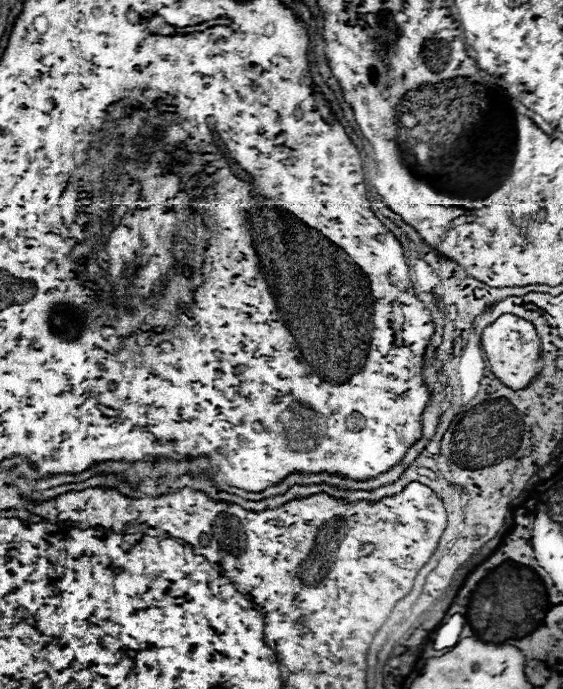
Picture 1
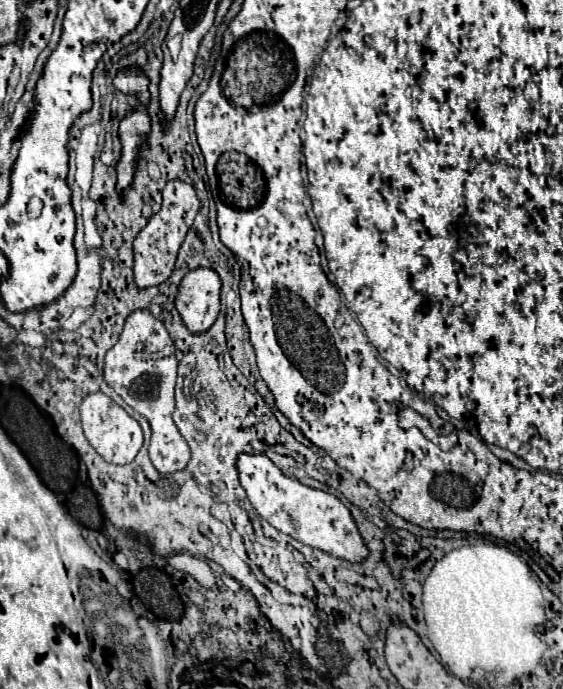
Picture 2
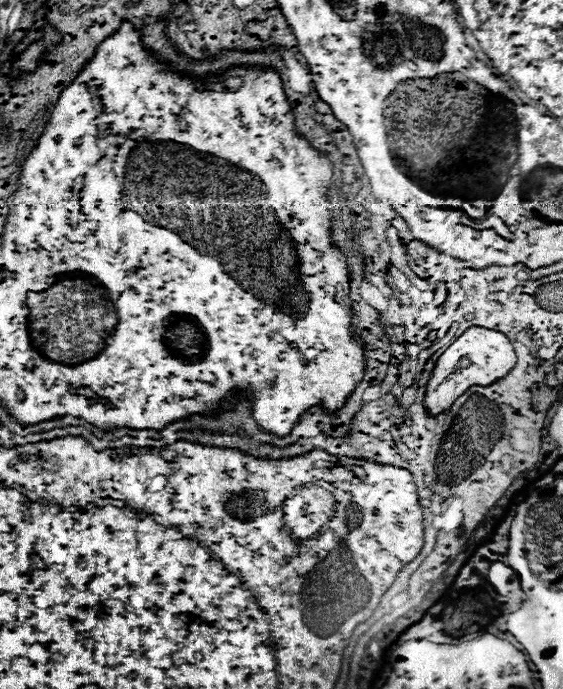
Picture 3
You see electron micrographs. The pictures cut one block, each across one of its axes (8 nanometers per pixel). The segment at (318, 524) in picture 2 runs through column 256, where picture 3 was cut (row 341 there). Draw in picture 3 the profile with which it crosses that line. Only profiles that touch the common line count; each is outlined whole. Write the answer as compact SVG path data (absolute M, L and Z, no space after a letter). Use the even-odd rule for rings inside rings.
M470 326L448 350L438 358L436 368L428 380L428 390L426 390L426 408L432 414L442 414L452 406L452 402L464 394L464 390L472 384L488 386L494 384L496 380L504 378L512 368L516 366L516 352L512 340L498 332L498 330L488 330L482 326Z

